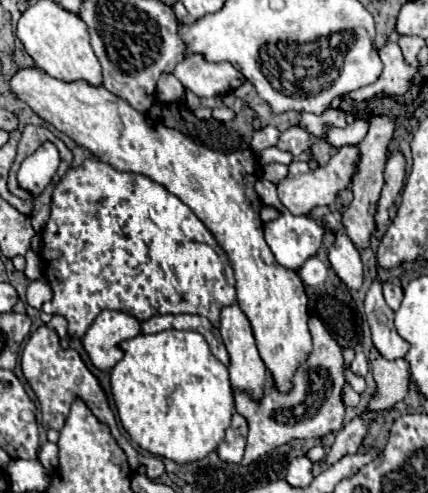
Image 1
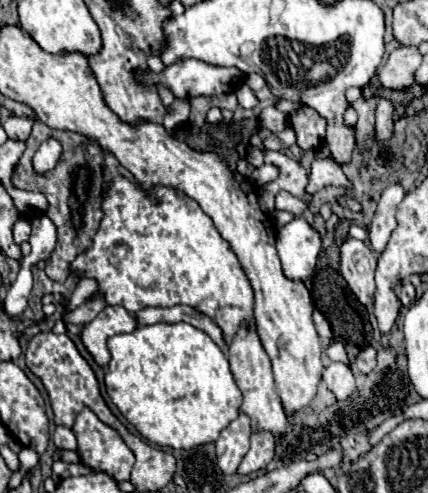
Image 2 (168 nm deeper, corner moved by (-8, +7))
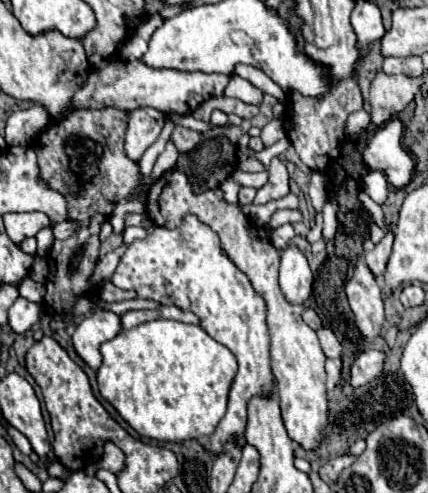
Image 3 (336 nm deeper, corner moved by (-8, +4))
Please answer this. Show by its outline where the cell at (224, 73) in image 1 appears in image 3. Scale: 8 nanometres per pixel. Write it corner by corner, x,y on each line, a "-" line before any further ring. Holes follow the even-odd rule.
112,61
108,63
104,69
92,69
86,83
74,93
74,97
70,99
72,109
122,109
122,111
134,111
140,107
154,107
160,113
168,115
178,113
178,115
188,115
188,111
194,111
198,107
198,103
204,103
206,99
210,99
212,95
222,95
224,87
228,83
228,75
200,75
200,73
184,73
184,71
168,71
168,69
152,69
152,67
144,67
144,63
140,61

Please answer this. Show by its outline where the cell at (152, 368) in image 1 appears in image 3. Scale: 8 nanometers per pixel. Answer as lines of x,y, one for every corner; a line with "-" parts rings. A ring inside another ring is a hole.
156,319
120,331
114,339
100,345
102,365
98,369
98,391
114,405
120,417
140,435
158,441
186,441
208,437
224,417
228,391
236,375
236,357
228,347
214,341
200,325

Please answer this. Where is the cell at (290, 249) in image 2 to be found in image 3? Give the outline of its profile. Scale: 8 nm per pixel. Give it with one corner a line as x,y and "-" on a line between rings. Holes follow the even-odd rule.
290,247
282,253
280,259
280,289
288,303
300,305
304,303
312,293
312,271
302,251
296,247

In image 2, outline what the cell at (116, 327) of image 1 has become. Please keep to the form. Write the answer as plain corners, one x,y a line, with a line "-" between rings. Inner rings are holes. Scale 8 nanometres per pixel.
106,306
90,324
82,330
82,342
88,352
94,356
96,364
106,366
110,362
110,352
106,340
114,334
134,332
138,326
134,314
130,314
122,306

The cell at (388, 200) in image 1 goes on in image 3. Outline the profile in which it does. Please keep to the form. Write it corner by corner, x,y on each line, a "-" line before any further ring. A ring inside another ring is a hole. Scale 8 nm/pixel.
388,231
386,237
376,245
376,249
374,251
368,251
364,255
366,265
368,265
368,269
372,271
374,277
380,277
384,273
386,263
388,263
388,257
392,253
392,241
394,241
394,235
392,235
392,231

